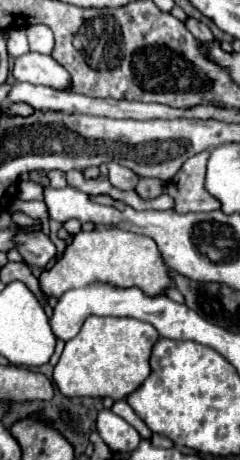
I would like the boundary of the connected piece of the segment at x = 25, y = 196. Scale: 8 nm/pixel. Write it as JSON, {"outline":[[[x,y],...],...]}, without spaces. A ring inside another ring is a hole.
{"outline":[[[22,181],[18,185],[18,199],[22,201],[34,201],[34,199],[42,199],[42,187],[34,181]]]}

